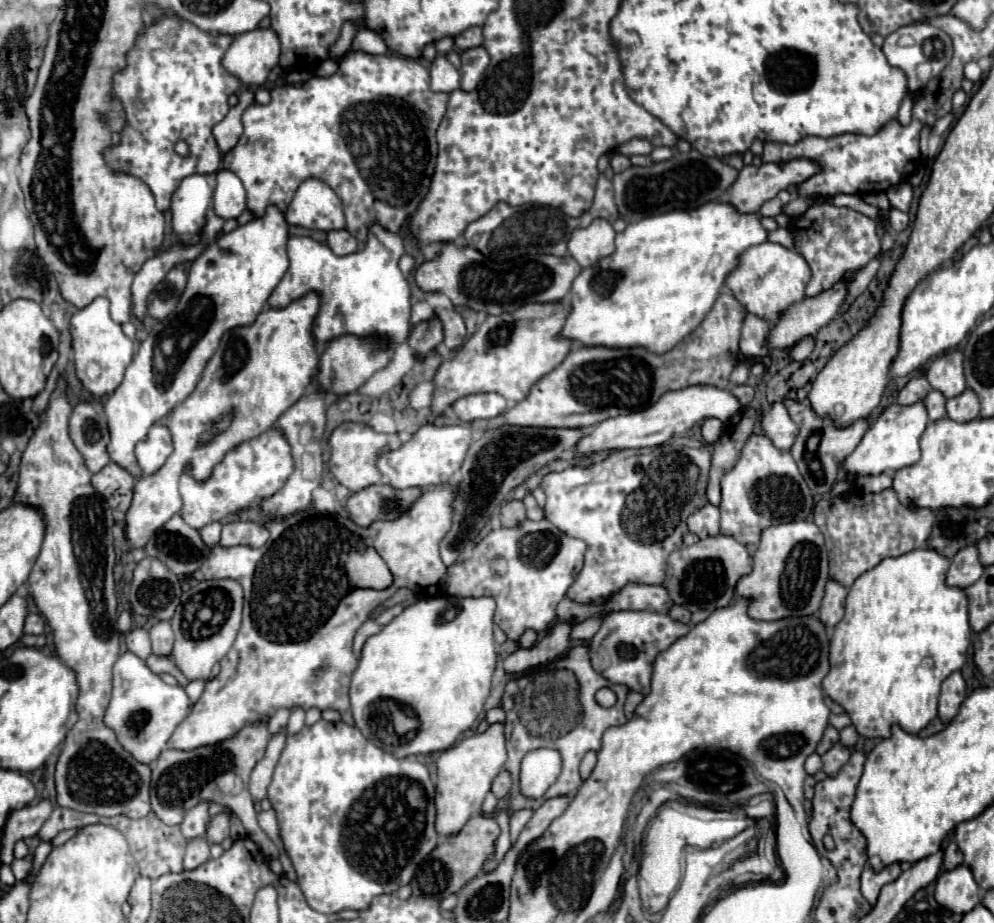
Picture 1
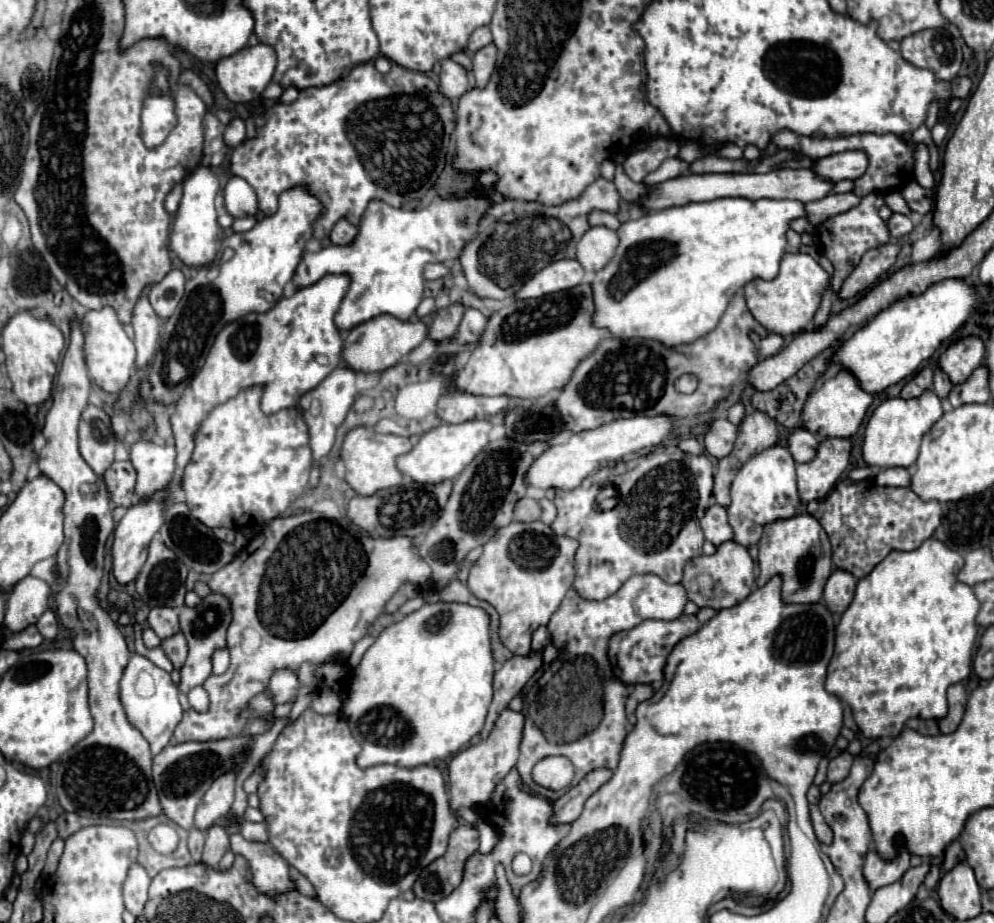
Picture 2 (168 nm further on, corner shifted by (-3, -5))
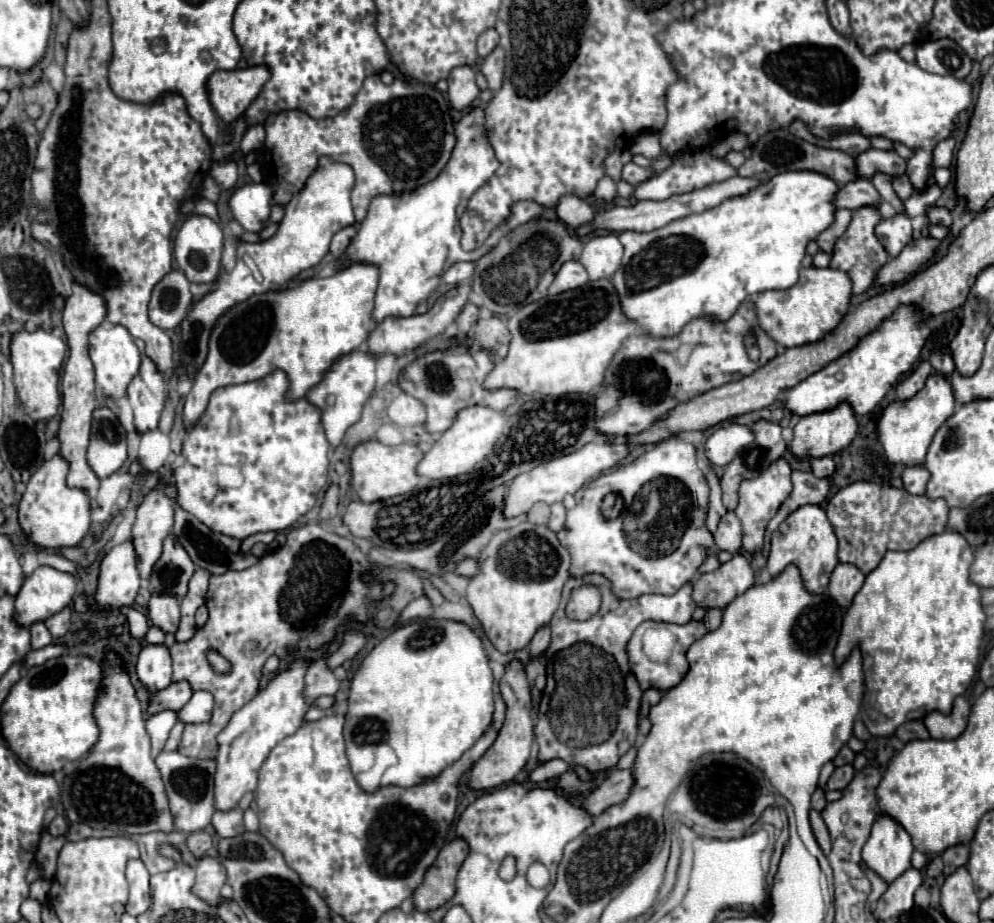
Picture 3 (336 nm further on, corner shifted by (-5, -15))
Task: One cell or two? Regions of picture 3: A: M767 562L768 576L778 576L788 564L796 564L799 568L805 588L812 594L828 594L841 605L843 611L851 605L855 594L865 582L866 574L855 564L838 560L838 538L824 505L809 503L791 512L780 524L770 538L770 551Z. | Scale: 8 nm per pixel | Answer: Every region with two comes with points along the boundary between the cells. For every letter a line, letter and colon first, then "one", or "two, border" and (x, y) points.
A: two, border (840, 561), (830, 573), (828, 590)

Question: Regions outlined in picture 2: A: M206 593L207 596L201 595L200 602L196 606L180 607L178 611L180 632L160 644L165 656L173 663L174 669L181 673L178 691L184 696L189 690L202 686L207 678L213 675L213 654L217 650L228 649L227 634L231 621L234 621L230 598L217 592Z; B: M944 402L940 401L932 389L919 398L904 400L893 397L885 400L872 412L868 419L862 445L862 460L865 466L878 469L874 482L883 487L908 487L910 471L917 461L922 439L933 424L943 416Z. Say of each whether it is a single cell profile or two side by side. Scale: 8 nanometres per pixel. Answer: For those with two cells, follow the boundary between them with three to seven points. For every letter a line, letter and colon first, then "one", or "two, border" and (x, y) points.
A: two, border (180, 632), (187, 644), (187, 654), (180, 671)
B: two, border (910, 469), (895, 466), (878, 470)

